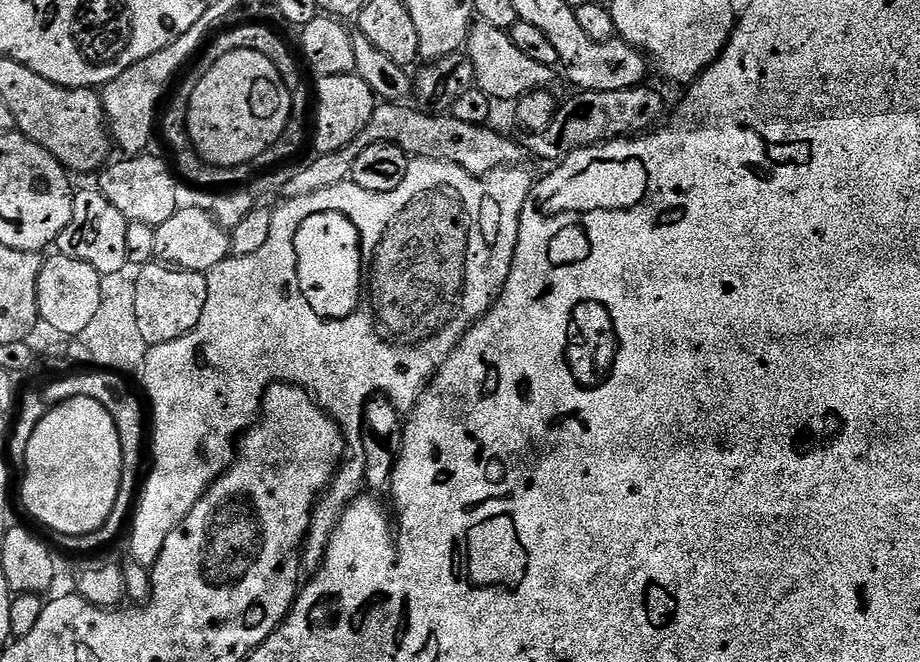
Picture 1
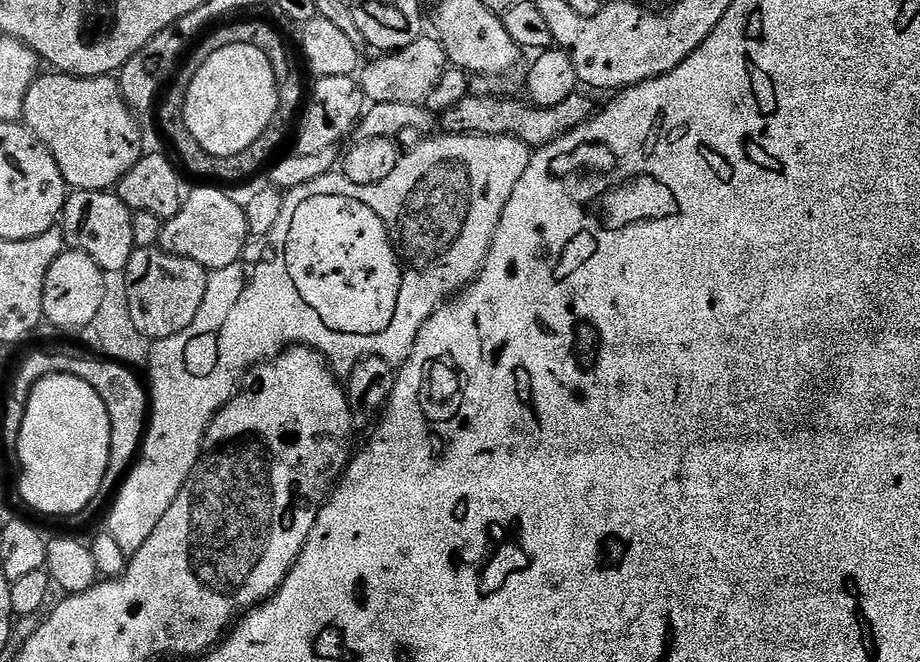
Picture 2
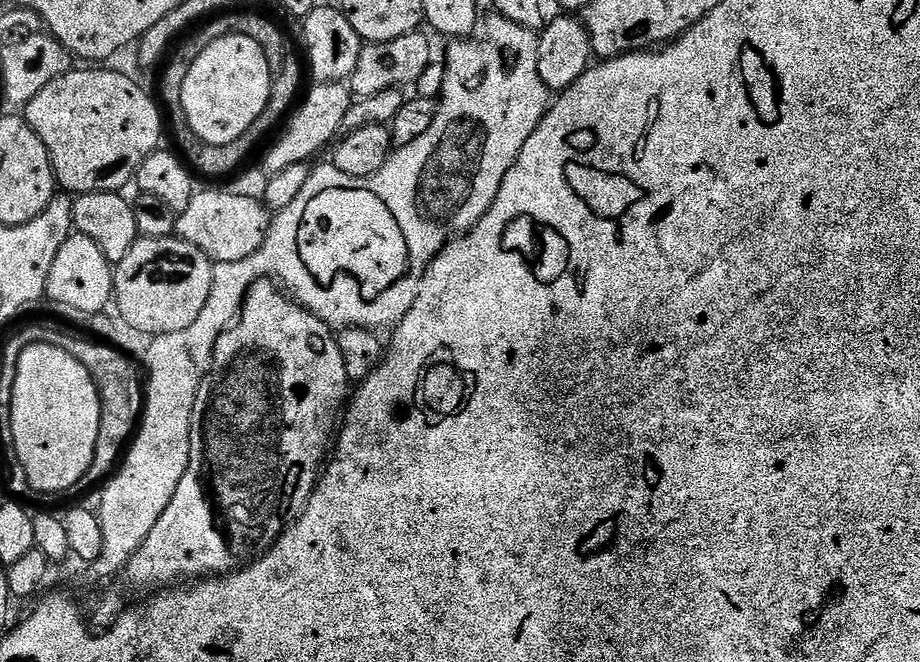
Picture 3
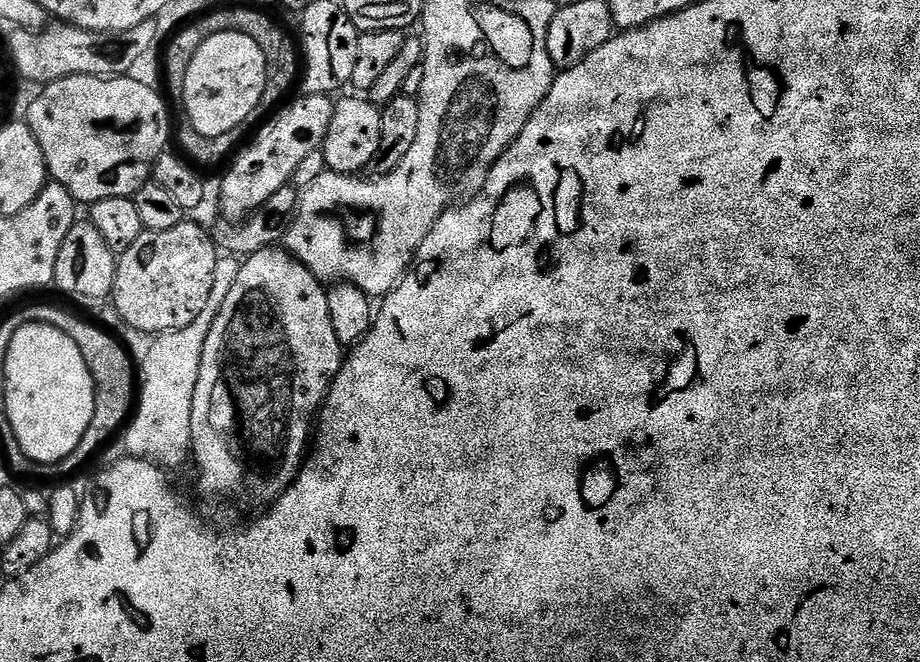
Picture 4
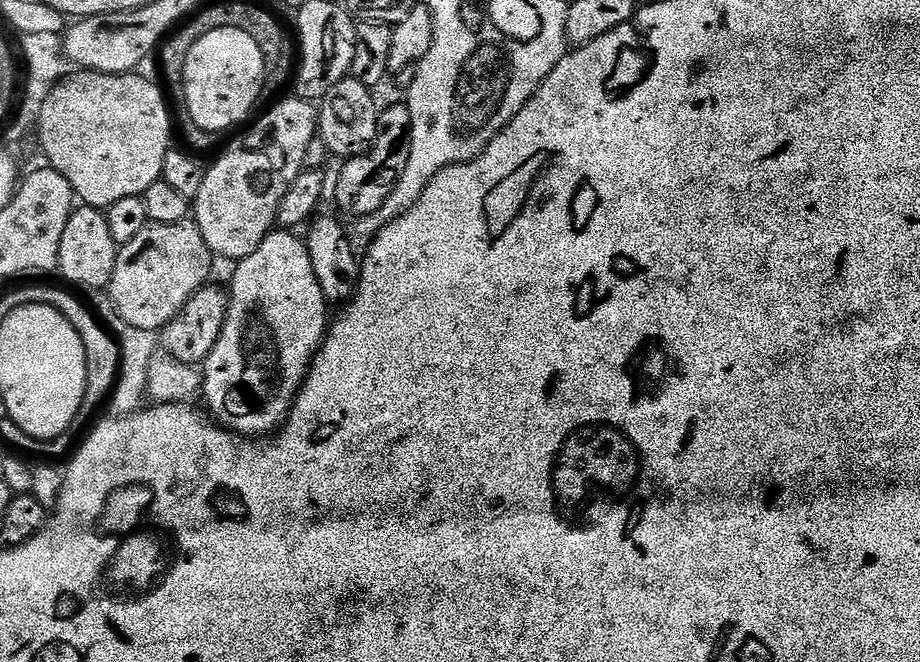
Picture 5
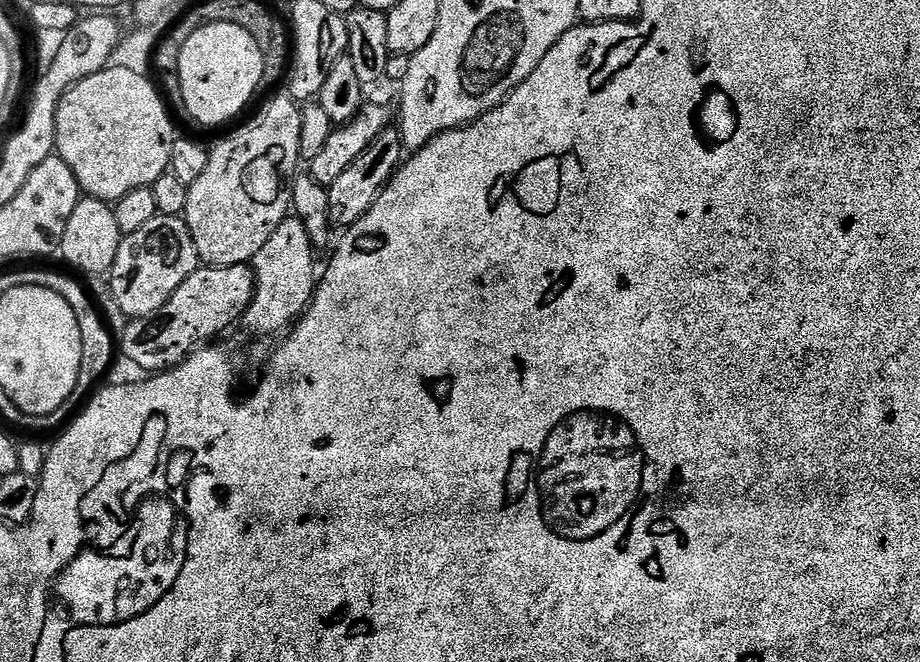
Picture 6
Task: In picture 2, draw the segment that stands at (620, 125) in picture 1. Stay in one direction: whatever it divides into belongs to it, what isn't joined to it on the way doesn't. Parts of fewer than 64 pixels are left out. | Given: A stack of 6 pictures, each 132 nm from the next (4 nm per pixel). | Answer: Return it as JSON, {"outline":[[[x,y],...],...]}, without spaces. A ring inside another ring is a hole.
{"outline":[[[470,94],[450,106],[438,120],[443,131],[457,136],[515,136],[517,140],[535,150],[554,142],[562,134],[574,130],[594,115],[594,107],[581,94],[573,94],[566,102],[553,108],[538,108],[527,99],[511,100],[508,96],[476,96]]]}

